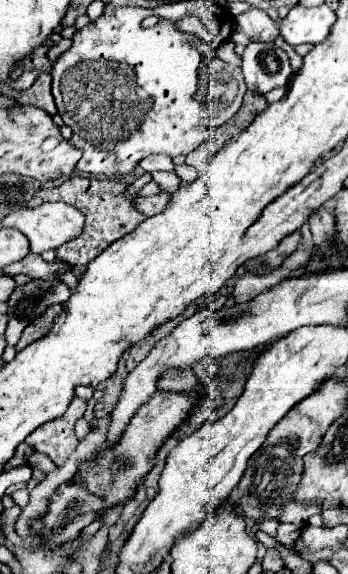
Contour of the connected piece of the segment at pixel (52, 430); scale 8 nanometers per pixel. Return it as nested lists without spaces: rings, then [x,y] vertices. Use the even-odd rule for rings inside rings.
[[[76,397],[62,417],[32,431],[32,435],[28,435],[24,443],[40,453],[46,453],[56,465],[62,465],[78,445],[78,439],[74,435],[74,423],[84,415],[84,411],[86,399]]]

